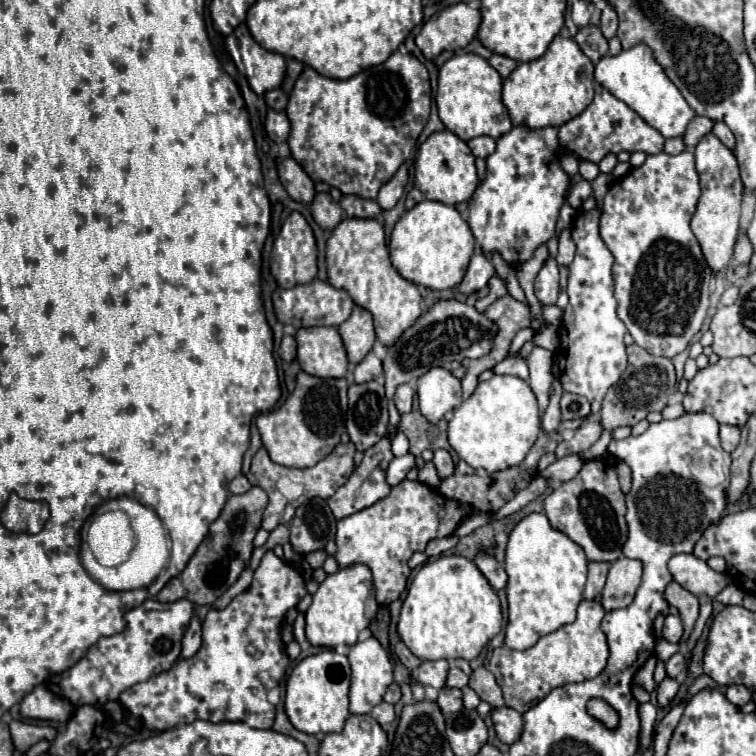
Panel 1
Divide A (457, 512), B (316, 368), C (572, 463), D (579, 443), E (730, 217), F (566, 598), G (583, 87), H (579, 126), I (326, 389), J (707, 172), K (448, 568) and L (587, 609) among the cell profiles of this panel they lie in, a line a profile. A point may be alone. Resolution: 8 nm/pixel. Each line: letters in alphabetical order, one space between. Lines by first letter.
A
B
C
D
E J
F
G
H
I
K
L

